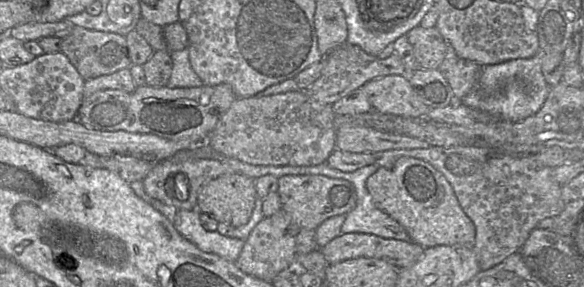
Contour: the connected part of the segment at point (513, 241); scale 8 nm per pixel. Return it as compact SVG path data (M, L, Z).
M430 146L375 153L336 149L327 158L326 164L342 172L353 172L369 165L391 167L401 157L431 164L452 186L460 207L475 226L474 253L480 271L488 270L519 252L537 224L545 218L559 215L566 205L561 195L562 186L552 177L553 168L535 158L516 157L493 148Z

